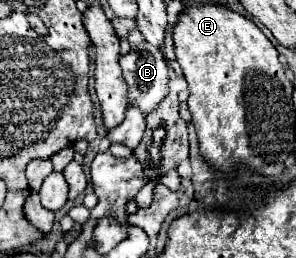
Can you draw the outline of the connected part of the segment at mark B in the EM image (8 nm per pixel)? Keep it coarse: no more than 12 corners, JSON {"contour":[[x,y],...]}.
{"contour":[[146,41],[120,57],[128,103],[148,115],[168,93],[168,61]]}

